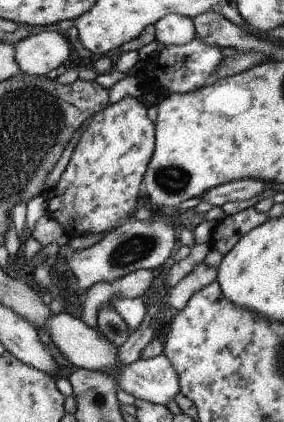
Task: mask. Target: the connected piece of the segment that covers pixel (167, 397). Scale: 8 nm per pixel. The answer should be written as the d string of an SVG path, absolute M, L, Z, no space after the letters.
M163 353L155 358L120 364L113 373L113 380L135 398L163 406L180 392L178 374Z

